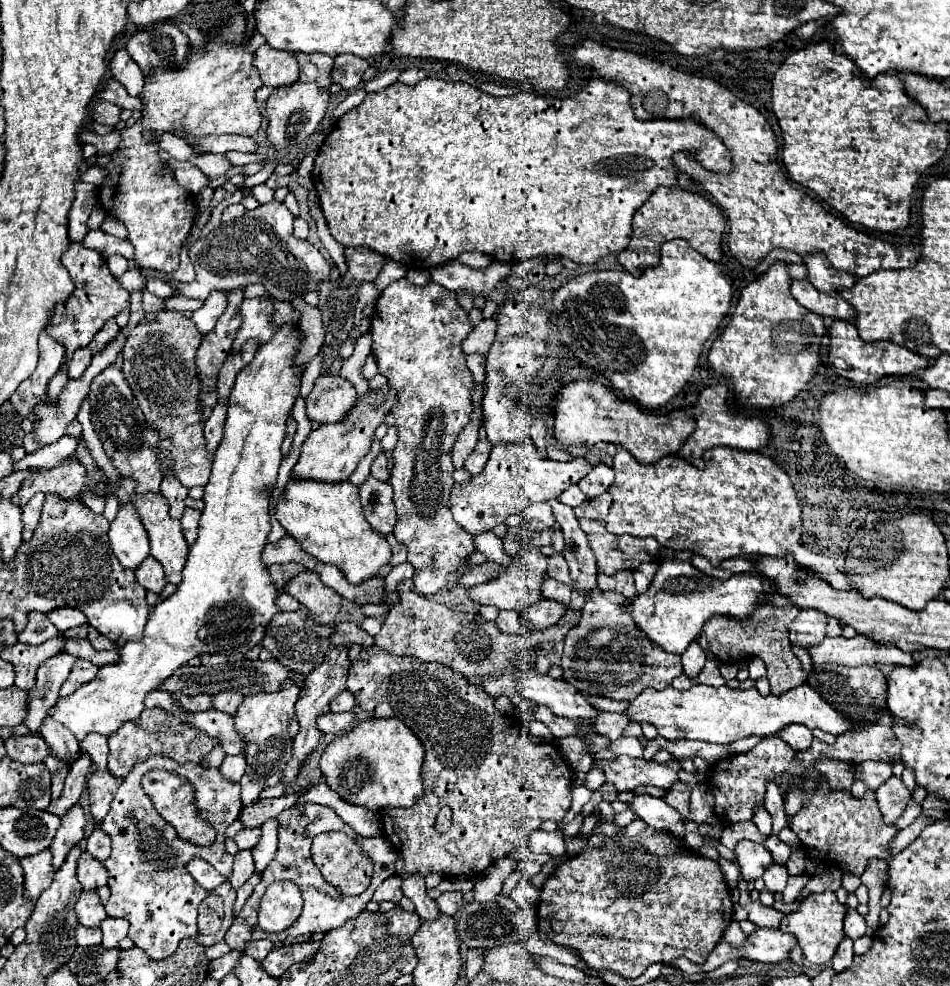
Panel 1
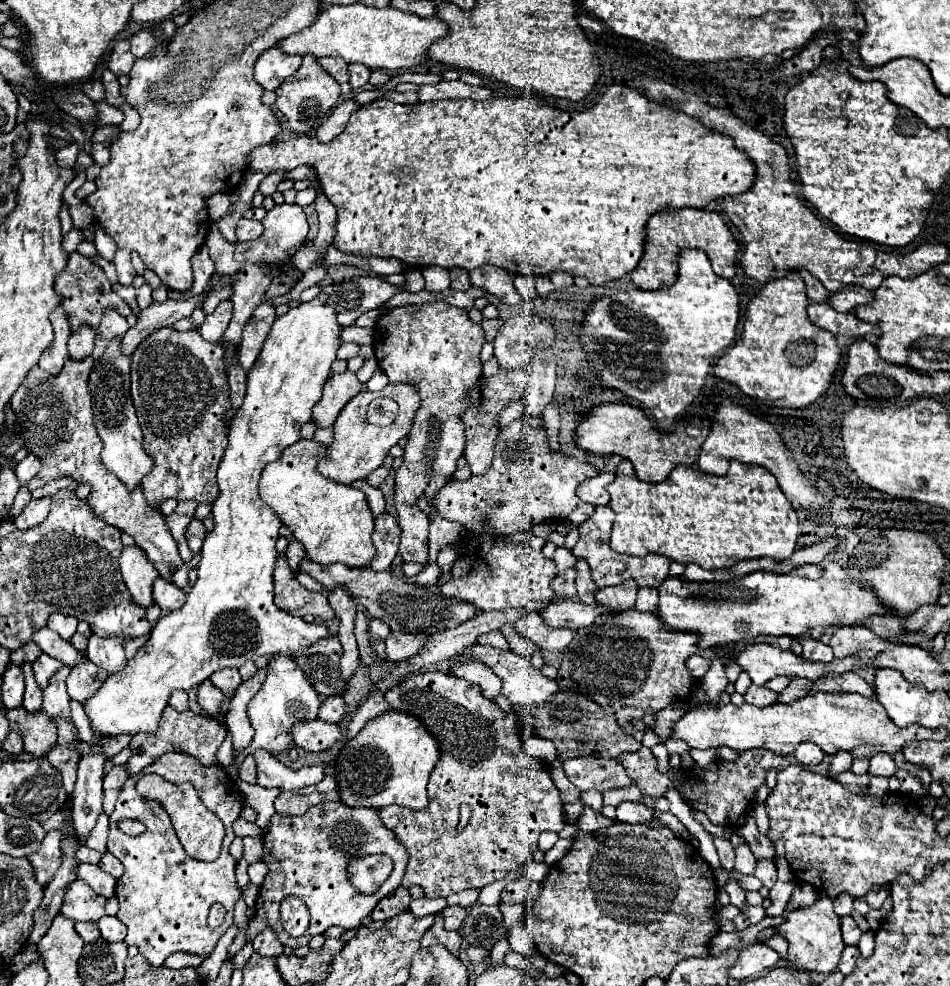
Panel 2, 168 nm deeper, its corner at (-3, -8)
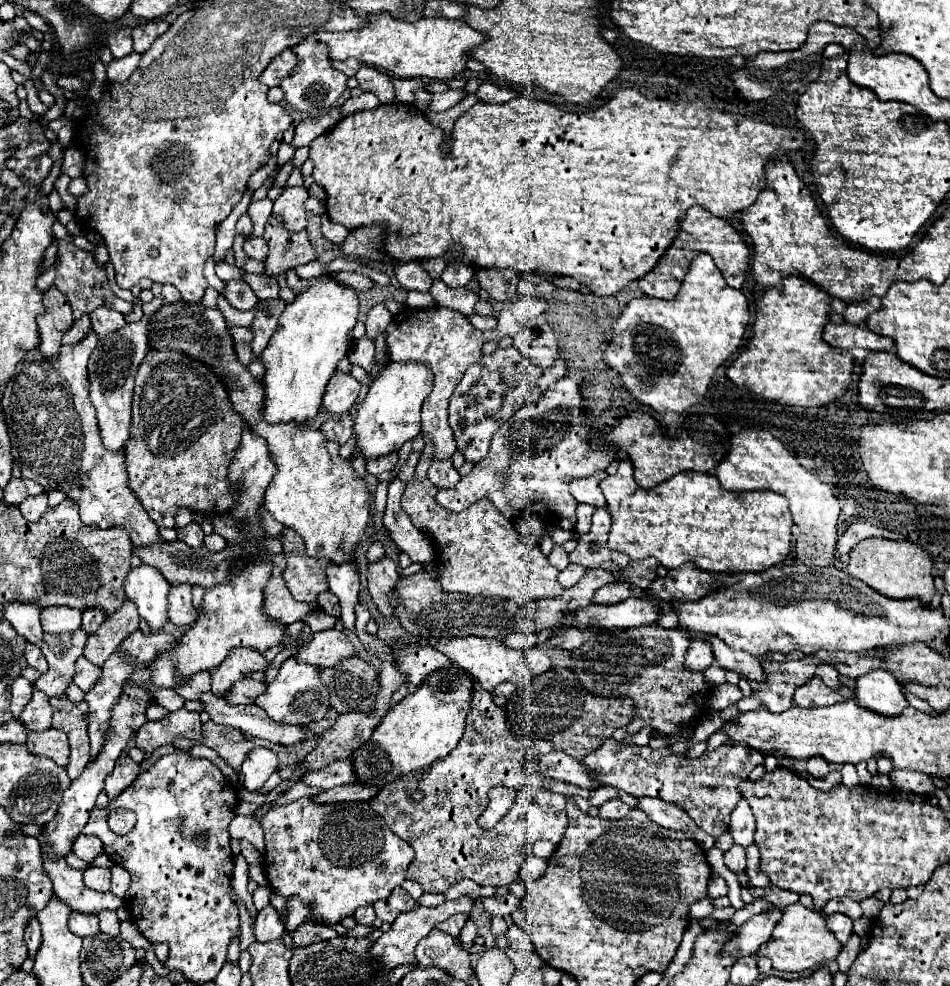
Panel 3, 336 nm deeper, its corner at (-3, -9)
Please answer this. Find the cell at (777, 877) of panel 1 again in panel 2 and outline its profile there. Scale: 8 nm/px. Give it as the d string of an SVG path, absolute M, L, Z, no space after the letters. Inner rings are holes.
M759 861L757 863L757 869L755 869L755 877L761 879L761 883L771 889L777 881L777 869L775 869L775 863L773 861Z

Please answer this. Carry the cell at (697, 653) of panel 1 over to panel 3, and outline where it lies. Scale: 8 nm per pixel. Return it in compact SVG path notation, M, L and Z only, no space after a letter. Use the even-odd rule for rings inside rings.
M691 634L691 644L685 656L685 668L689 670L707 670L713 662L713 648L709 644L709 638L703 634Z

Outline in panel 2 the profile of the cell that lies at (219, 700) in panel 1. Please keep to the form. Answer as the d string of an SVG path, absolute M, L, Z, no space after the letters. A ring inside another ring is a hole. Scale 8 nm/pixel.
M209 679L199 685L197 703L199 703L199 707L201 707L209 717L219 717L219 709L221 709L221 705L225 703L225 699L227 699L227 697L223 695L223 691L219 691Z

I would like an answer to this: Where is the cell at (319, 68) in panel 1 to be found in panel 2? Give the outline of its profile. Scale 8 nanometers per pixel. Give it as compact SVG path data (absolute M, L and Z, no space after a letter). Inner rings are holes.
M323 57L317 59L317 63L337 81L337 83L347 83L347 63L339 57Z

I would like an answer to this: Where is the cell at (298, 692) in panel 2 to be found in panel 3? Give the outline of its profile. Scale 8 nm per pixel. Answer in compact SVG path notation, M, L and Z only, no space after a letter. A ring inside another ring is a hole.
M287 658L279 668L277 678L273 682L269 682L267 694L259 696L255 700L255 704L261 706L277 722L289 722L289 724L317 722L329 710L329 692L319 678L319 668L317 666L303 664L295 658Z

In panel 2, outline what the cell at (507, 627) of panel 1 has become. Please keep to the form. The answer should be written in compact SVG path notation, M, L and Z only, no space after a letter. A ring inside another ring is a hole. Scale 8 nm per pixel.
M527 613L525 617L521 617L515 623L515 631L521 637L531 639L533 643L537 643L543 651L565 649L576 634L576 630L573 629L553 628L545 625L543 619L539 617L539 613Z

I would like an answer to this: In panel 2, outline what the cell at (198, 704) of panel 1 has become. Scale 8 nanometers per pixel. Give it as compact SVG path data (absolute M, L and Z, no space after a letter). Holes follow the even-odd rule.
M175 691L175 695L171 695L171 707L177 711L187 711L189 709L189 697L185 691Z

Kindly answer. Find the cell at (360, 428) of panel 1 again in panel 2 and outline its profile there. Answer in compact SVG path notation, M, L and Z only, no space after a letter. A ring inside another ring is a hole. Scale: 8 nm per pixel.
M395 383L395 385L387 385L381 393L371 393L371 391L361 391L359 395L355 395L345 407L343 411L337 415L335 423L333 423L333 443L327 447L327 453L323 459L319 459L317 463L317 471L327 477L327 479L333 479L337 483L353 483L357 479L365 479L371 471L375 471L383 459L389 455L389 449L409 433L409 427L411 427L411 421L413 421L413 415L415 411L419 409L419 403L421 403L421 397L417 393L417 389L409 383ZM375 397L391 397L393 401L397 401L399 405L399 415L397 419L387 425L387 427L379 427L379 425L371 425L367 423L367 417L365 417L365 411L367 411L367 405L371 403L371 399Z

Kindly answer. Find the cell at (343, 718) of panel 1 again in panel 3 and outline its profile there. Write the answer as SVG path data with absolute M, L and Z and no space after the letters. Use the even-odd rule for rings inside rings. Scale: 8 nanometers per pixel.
M205 692L199 698L199 702L203 704L203 710L209 714L209 718L215 724L239 728L249 738L261 738L261 740L269 740L281 746L291 746L311 736L311 732L301 730L299 726L271 720L263 712L263 708L259 708L257 704L233 706L233 704L227 704L225 698L215 696L213 692Z

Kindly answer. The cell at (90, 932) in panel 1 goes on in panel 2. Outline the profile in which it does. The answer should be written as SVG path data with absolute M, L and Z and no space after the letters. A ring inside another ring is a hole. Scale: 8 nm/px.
M75 923L75 931L81 935L81 939L85 943L93 943L101 937L101 933L97 929L97 923Z

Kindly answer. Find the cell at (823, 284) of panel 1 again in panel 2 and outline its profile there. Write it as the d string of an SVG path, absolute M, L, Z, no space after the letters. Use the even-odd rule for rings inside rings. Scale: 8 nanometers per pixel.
M845 287L843 291L831 293L829 299L831 307L835 307L835 311L853 311L857 305L865 305L869 301L873 301L873 291L867 291L863 287Z

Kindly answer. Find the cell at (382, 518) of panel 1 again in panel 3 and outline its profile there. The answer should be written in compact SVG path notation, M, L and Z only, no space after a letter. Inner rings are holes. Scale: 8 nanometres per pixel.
M383 558L377 564L369 564L367 580L369 580L369 594L371 594L377 610L383 614L385 620L389 620L397 606L397 600L389 598L391 592L395 590L395 584L399 582L397 564L391 558Z

